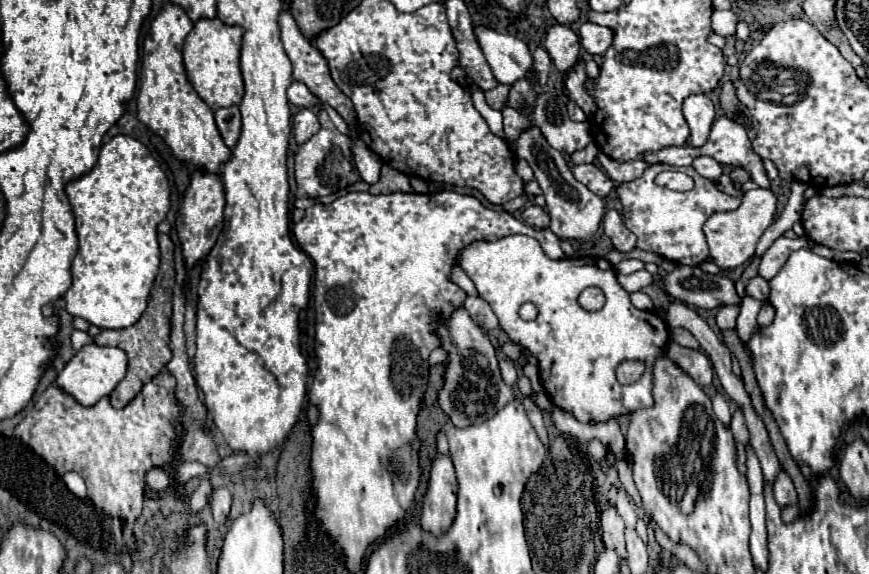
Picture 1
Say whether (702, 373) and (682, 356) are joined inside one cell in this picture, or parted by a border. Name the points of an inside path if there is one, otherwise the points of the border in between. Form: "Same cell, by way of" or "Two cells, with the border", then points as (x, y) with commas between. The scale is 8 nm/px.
Same cell, by way of (695, 359)

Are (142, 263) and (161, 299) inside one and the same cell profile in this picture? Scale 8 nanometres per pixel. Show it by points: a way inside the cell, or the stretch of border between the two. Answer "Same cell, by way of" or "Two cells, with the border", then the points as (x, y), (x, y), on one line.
Two cells, with the border (101, 329), (129, 328), (137, 324), (142, 314), (146, 311), (149, 295), (152, 293), (151, 289), (161, 264), (159, 238)

